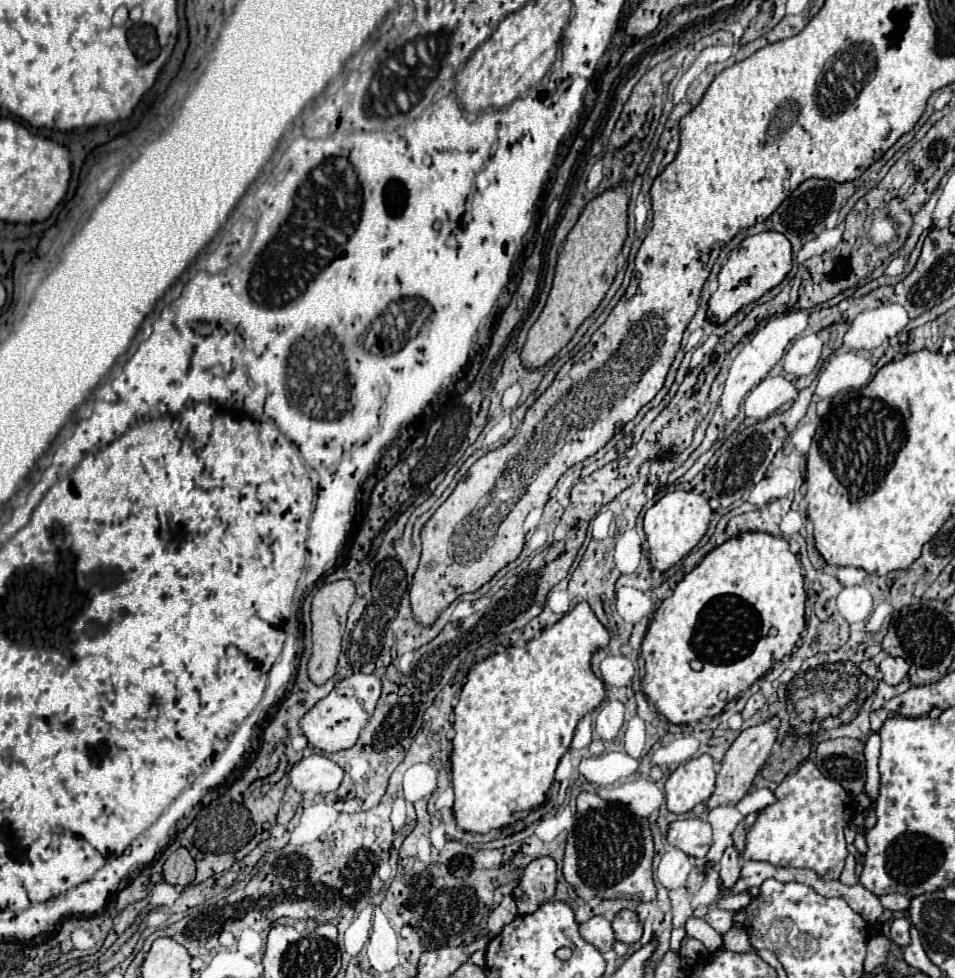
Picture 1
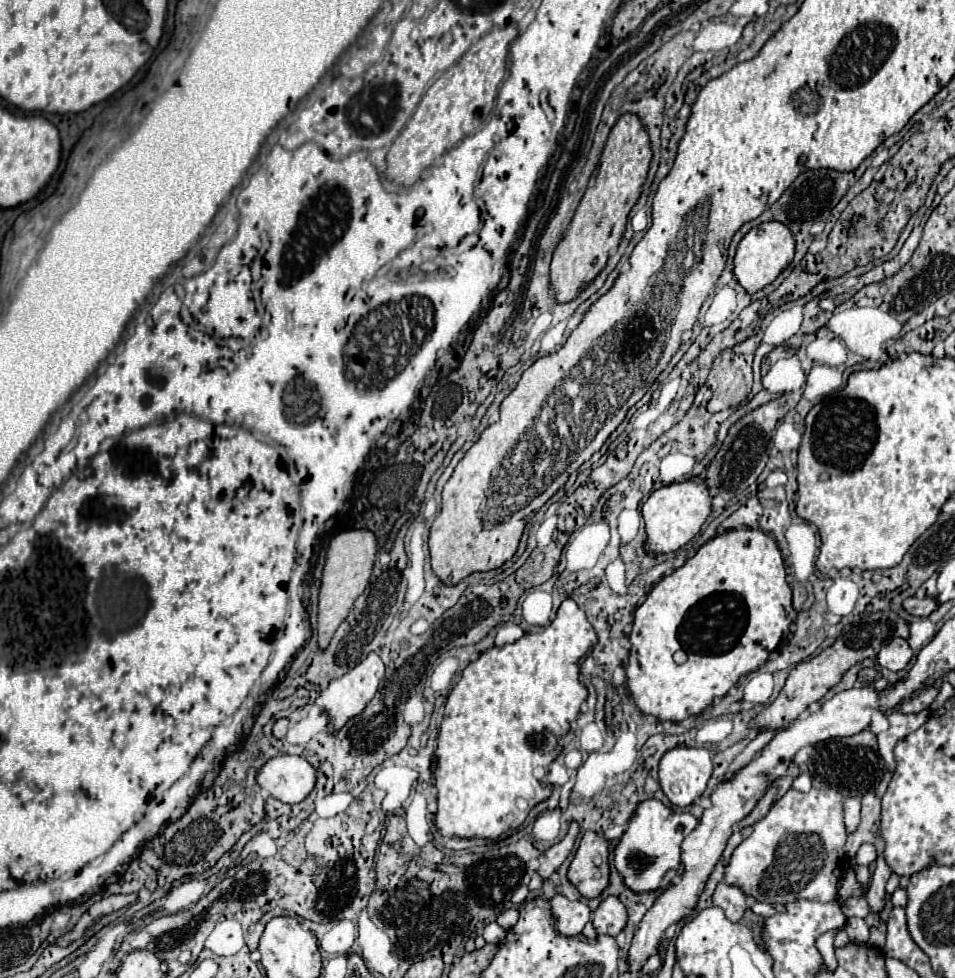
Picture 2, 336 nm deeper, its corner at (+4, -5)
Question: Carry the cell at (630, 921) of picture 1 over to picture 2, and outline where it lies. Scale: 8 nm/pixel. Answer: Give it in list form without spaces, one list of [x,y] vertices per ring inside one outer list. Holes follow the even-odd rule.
[[[608,896],[592,914],[596,932],[608,936],[618,936],[626,928],[626,920],[626,906],[616,896]]]

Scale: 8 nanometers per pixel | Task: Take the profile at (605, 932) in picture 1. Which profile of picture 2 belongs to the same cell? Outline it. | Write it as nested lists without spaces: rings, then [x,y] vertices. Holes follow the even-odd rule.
[[[558,894],[550,900],[552,904],[552,914],[556,918],[556,928],[560,934],[564,936],[578,936],[582,934],[582,928],[590,922],[590,908],[580,902],[580,900],[574,900],[570,902],[566,896]]]

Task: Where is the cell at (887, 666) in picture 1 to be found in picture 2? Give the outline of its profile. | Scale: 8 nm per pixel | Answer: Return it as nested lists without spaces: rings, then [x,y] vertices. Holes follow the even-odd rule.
[[[894,638],[878,654],[878,664],[892,672],[900,672],[912,658],[912,650],[904,638]]]

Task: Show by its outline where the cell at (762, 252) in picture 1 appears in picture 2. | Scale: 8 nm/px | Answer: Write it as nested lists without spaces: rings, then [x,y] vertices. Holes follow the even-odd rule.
[[[764,222],[756,228],[752,228],[738,244],[736,256],[734,256],[734,276],[738,284],[748,292],[754,294],[762,290],[764,286],[772,284],[776,276],[790,266],[794,258],[794,236],[792,232],[782,226],[780,222]]]

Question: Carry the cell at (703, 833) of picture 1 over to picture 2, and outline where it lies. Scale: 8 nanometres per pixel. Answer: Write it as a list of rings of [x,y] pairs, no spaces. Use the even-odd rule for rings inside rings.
[[[654,798],[642,802],[614,850],[616,870],[622,874],[626,886],[634,892],[658,890],[662,886],[664,874],[668,870],[678,870],[680,844],[696,828],[696,824],[698,820],[690,812],[676,812]]]

